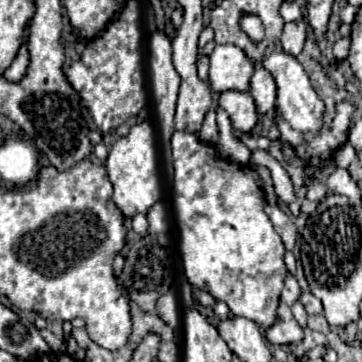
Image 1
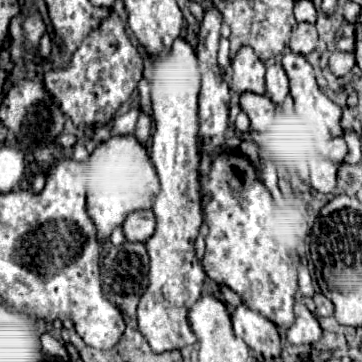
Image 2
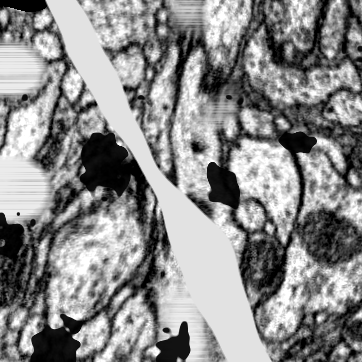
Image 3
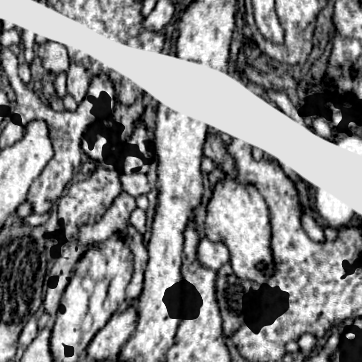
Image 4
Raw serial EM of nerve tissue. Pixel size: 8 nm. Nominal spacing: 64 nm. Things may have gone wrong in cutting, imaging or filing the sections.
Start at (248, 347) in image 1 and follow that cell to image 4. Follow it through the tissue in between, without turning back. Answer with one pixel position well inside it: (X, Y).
(104, 346)

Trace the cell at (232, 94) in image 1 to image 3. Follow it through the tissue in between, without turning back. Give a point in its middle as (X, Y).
(90, 122)

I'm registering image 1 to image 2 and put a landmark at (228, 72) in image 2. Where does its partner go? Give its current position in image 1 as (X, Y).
(209, 76)

